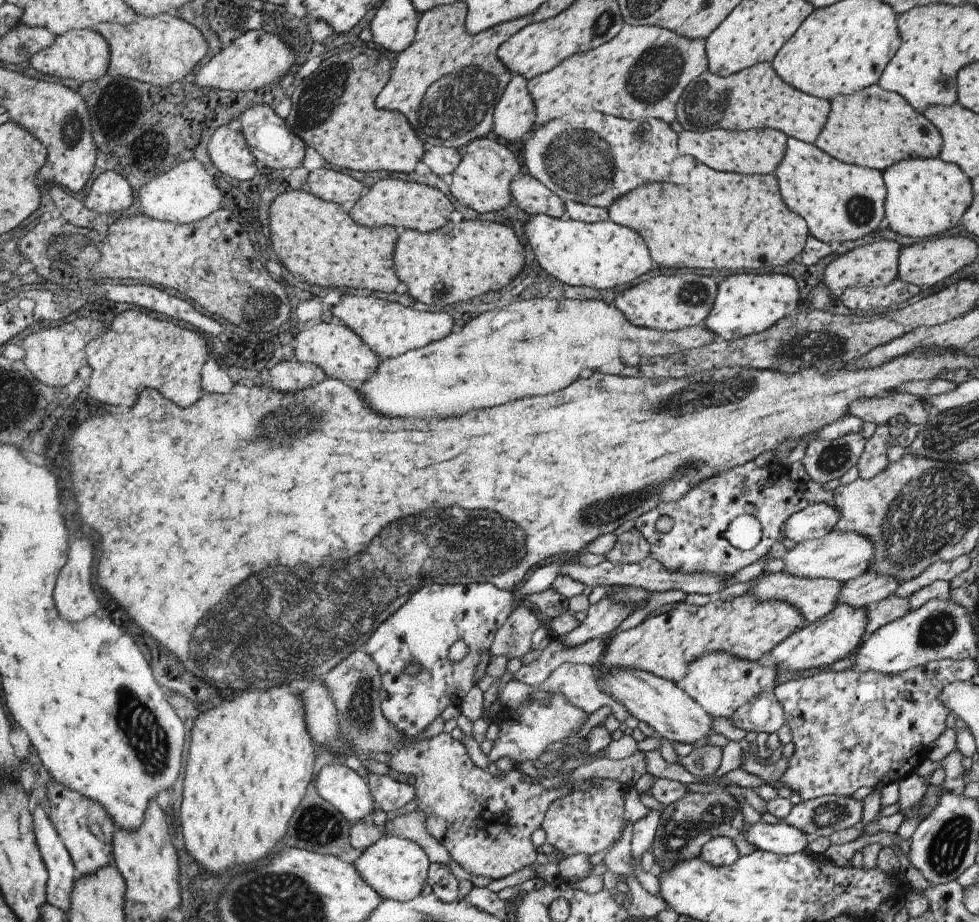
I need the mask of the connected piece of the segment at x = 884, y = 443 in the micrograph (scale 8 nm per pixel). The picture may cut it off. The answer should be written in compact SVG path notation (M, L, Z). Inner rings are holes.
M877 425L874 434L867 439L865 448L863 448L857 463L861 480L869 480L869 478L877 476L889 464L886 458L886 450L891 442L887 441L890 436L887 426Z

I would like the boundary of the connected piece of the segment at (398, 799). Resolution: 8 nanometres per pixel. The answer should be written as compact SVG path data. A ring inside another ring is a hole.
M351 755L343 760L347 767L355 770L360 776L366 778L371 790L371 796L380 810L387 815L392 815L397 810L404 808L408 802L417 798L416 786L400 783L391 776L373 774L365 768L365 762L358 760L356 755Z

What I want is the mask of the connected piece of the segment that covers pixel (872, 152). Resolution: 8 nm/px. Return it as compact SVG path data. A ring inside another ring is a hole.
M870 85L854 94L836 95L829 101L829 113L814 146L843 163L880 173L903 160L938 157L942 147L939 132L895 92Z

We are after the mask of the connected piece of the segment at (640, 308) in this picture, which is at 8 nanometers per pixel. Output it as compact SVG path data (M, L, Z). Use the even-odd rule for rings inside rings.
M675 272L668 276L653 276L631 288L616 294L611 304L625 320L635 327L646 327L661 331L675 331L693 325L700 325L713 306L716 285L711 276L693 272Z

